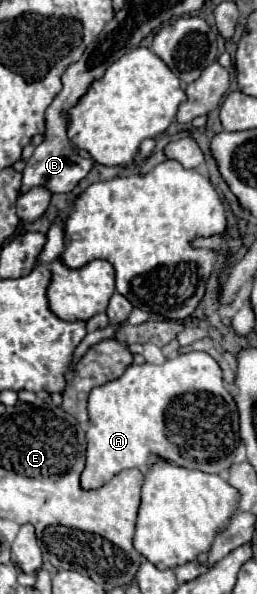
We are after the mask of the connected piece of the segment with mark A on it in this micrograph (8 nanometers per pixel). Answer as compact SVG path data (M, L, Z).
M192 351L178 355L176 359L168 359L162 365L130 365L120 379L92 389L88 397L88 414L90 427L86 431L86 465L80 475L80 487L86 491L106 485L124 469L146 467L152 457L186 469L220 473L234 463L234 451L240 445L236 403L222 381L218 363L208 353Z

